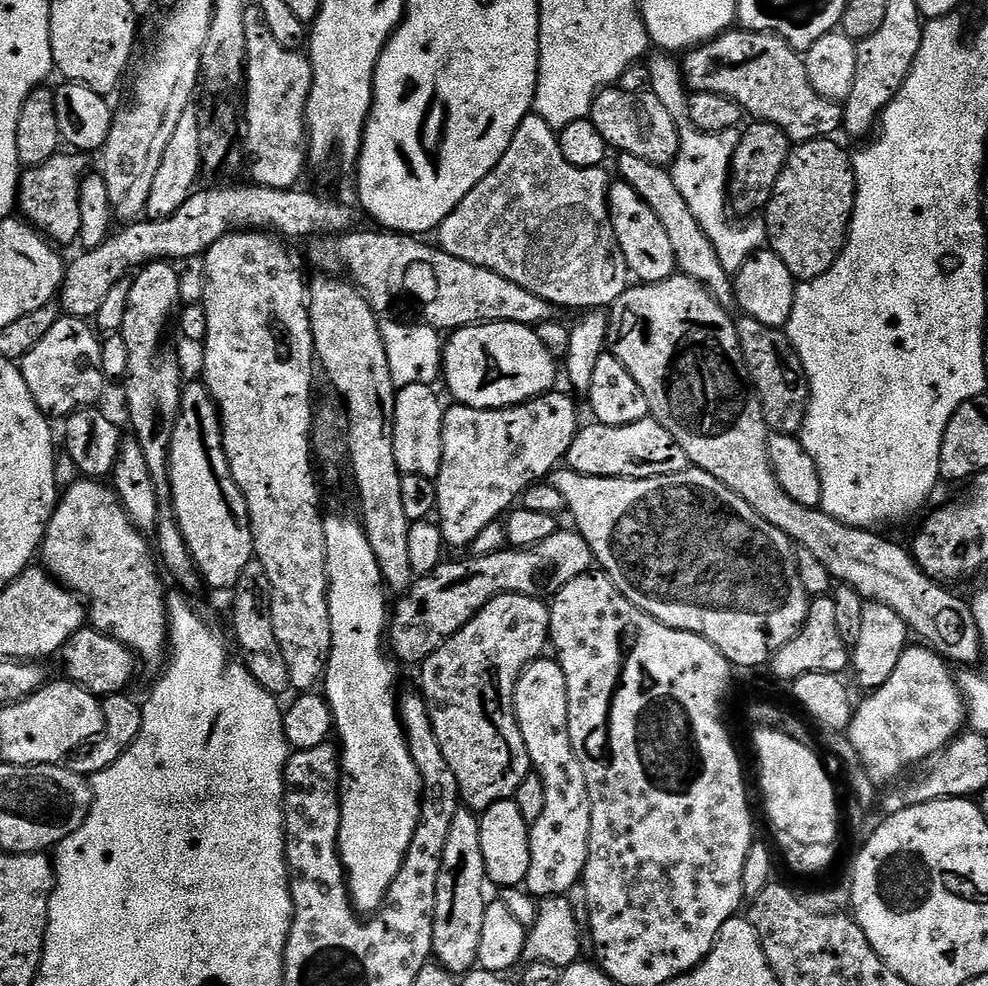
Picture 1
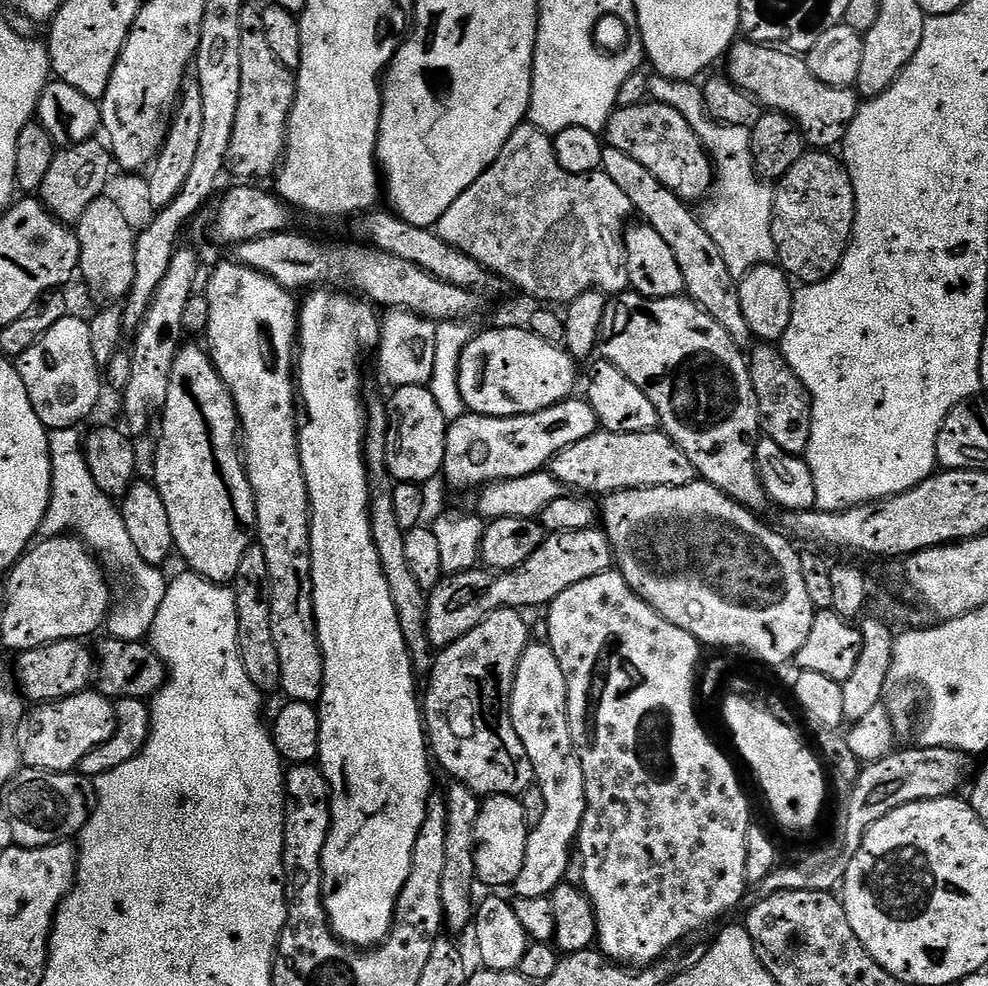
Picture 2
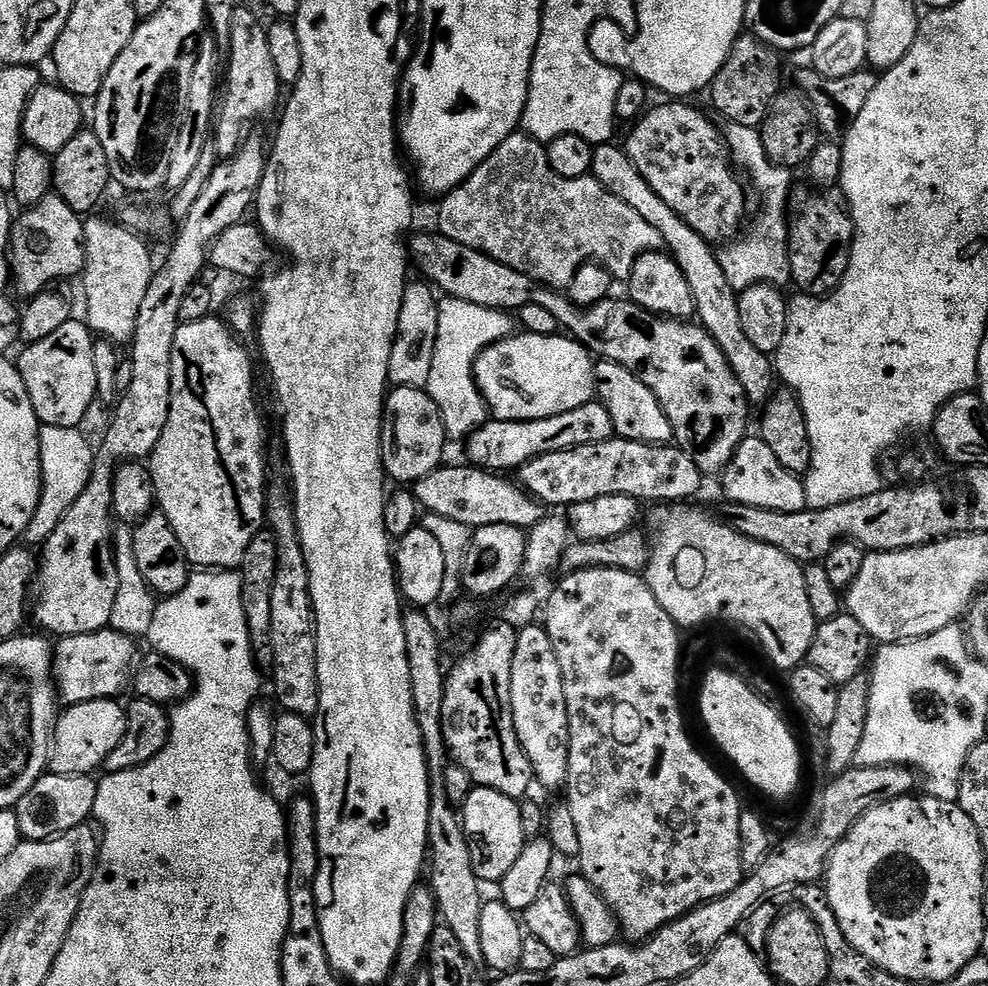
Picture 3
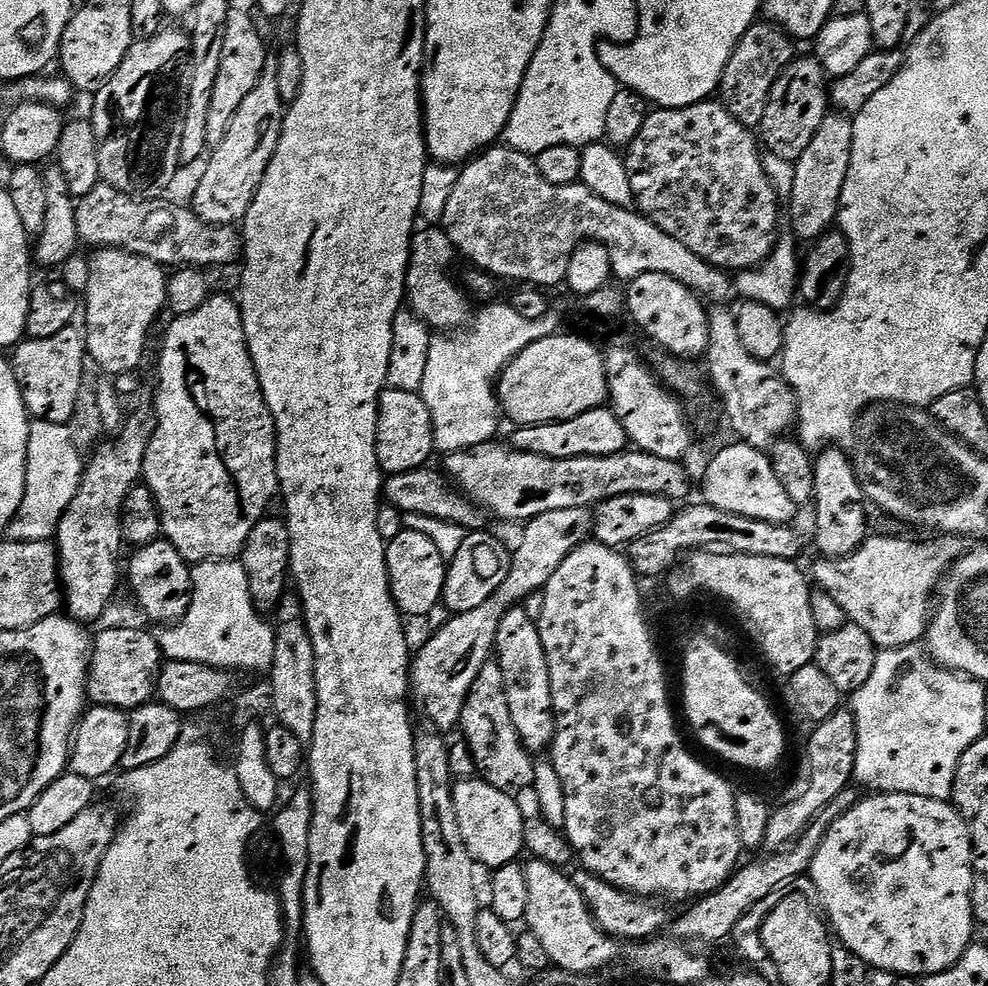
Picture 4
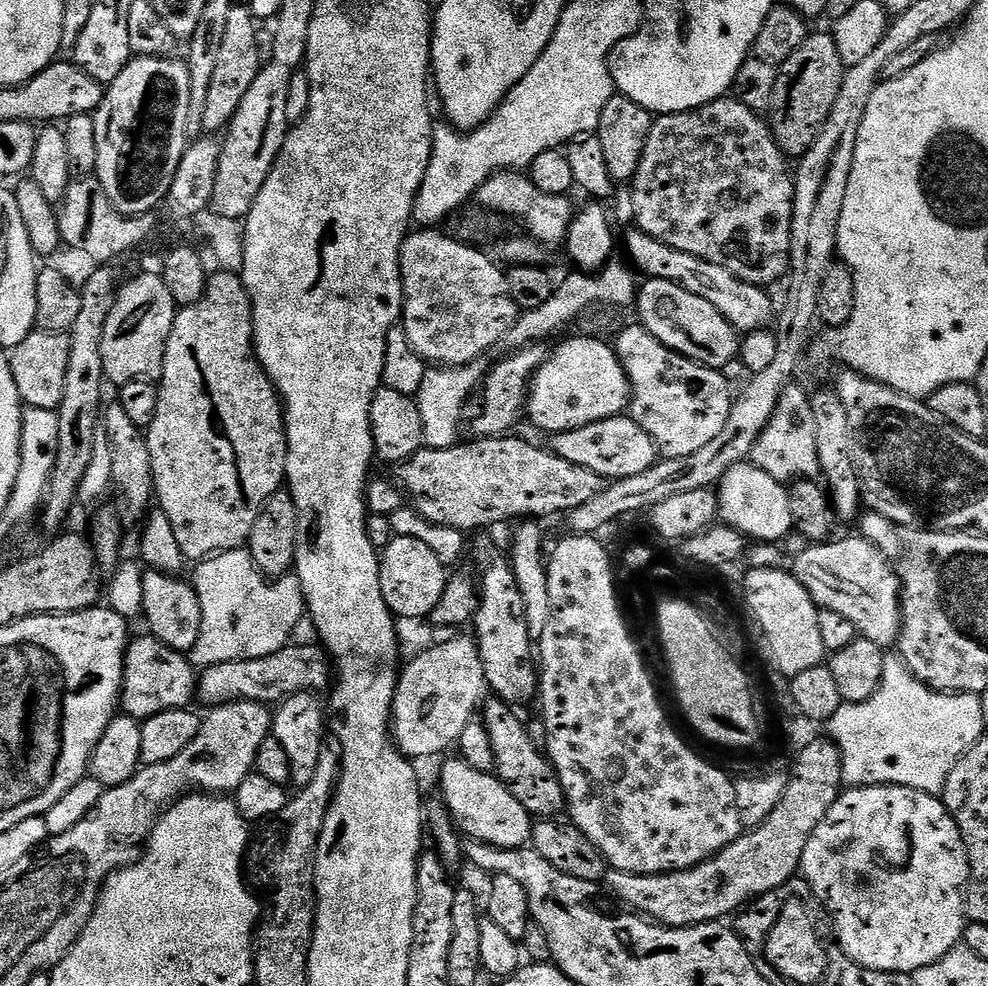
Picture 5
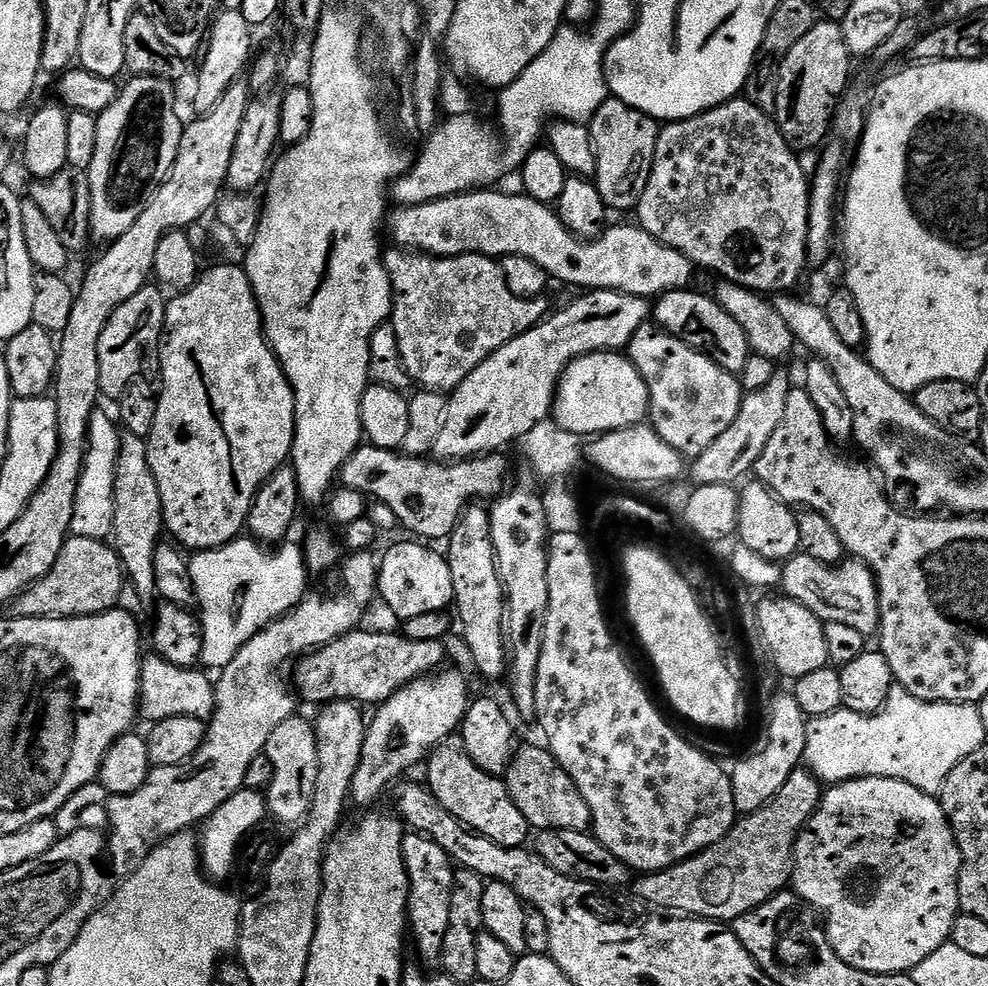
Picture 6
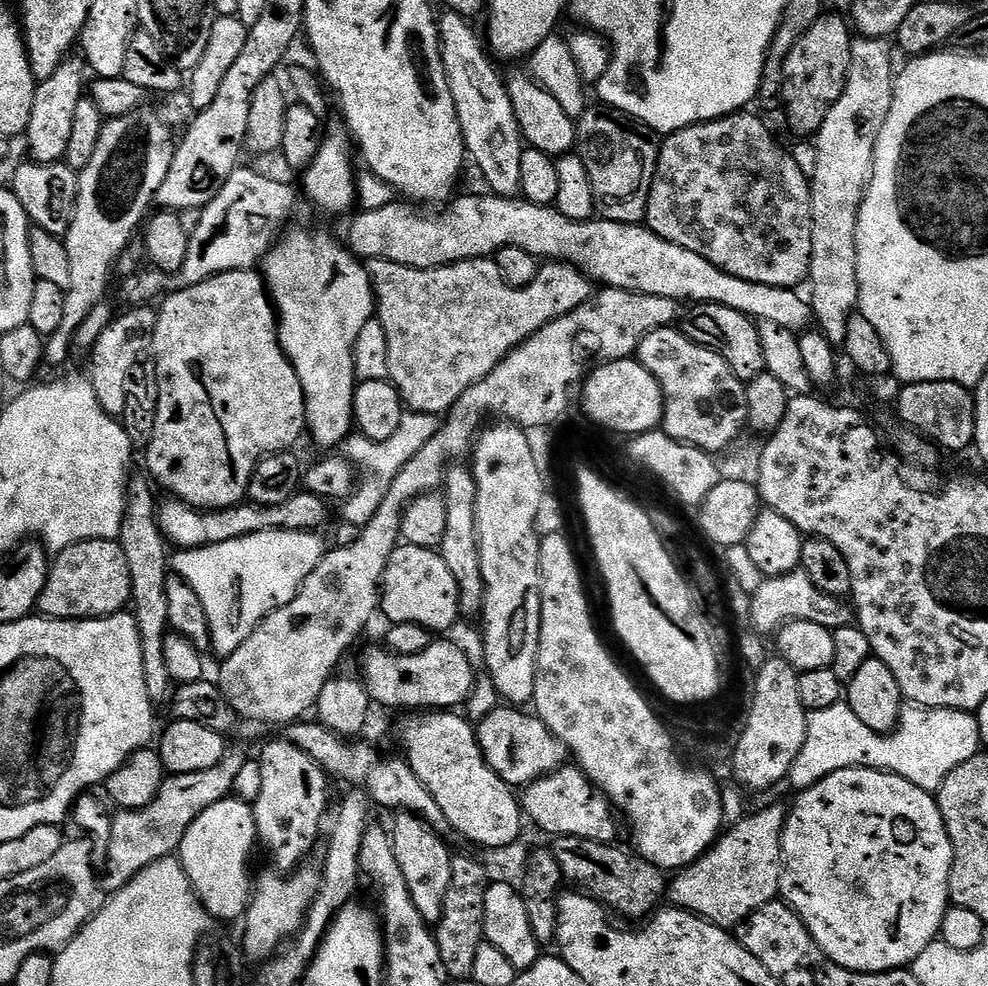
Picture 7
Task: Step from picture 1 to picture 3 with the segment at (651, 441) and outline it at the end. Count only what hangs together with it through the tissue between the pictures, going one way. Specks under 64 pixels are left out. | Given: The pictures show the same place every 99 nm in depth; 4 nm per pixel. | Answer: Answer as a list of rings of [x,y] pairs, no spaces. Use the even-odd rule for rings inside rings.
[[[613,438],[606,442],[598,442],[597,444],[587,444],[586,446],[578,446],[577,448],[571,448],[570,450],[562,450],[561,452],[547,452],[542,454],[538,458],[534,458],[529,464],[524,465],[518,472],[519,483],[523,488],[532,495],[532,499],[545,505],[551,506],[556,510],[567,510],[572,505],[578,502],[590,502],[590,498],[602,498],[603,496],[609,496],[610,494],[626,494],[630,498],[641,502],[647,502],[647,500],[656,500],[652,502],[688,502],[700,492],[700,487],[703,486],[704,480],[706,480],[705,473],[700,471],[700,467],[694,462],[694,458],[688,452],[683,452],[680,447],[675,443],[671,444],[647,444],[646,442],[638,442],[637,440],[622,440],[619,438]]]

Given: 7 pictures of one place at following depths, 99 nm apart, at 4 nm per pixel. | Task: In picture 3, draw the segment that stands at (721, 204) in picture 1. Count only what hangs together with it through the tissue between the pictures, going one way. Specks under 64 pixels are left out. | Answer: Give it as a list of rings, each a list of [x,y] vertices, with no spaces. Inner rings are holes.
[[[725,123],[722,128],[724,140],[732,151],[732,163],[756,187],[760,200],[764,203],[764,213],[760,221],[752,228],[752,236],[747,234],[725,243],[719,249],[720,265],[726,274],[730,286],[736,293],[745,292],[750,286],[772,284],[781,290],[792,284],[792,267],[790,266],[790,250],[788,249],[788,221],[790,219],[790,201],[794,191],[793,173],[787,168],[778,166],[766,154],[766,146],[762,146],[759,128],[738,126]]]

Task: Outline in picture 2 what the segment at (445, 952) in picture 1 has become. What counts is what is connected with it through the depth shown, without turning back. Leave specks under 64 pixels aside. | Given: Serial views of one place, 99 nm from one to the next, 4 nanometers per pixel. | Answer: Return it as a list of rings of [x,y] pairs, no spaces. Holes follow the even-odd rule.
[[[449,783],[448,792],[443,793],[448,825],[446,826],[446,870],[442,870],[442,906],[447,927],[464,928],[473,923],[474,899],[472,900],[472,884],[476,875],[472,843],[474,834],[472,827],[480,813],[481,797],[470,791],[464,784]]]

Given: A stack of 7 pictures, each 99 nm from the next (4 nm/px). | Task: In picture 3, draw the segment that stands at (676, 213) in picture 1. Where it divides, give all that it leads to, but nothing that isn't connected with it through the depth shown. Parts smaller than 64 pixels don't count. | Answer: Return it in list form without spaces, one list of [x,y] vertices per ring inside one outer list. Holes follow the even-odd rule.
[[[616,142],[595,145],[590,175],[603,188],[610,190],[614,198],[622,198],[622,202],[626,202],[630,210],[646,218],[646,222],[650,222],[650,226],[654,226],[654,230],[662,234],[667,254],[676,261],[682,274],[686,274],[686,282],[690,282],[690,290],[696,303],[695,319],[726,354],[738,382],[742,382],[742,390],[748,396],[749,405],[767,404],[774,391],[774,364],[769,353],[757,350],[742,331],[742,321],[738,314],[738,293],[734,286],[730,286],[730,281],[722,271],[717,249],[700,234],[690,230],[690,226],[686,226],[686,222],[682,222],[682,218],[678,218],[678,214],[674,214],[674,210],[670,210],[670,206],[666,206],[666,202],[662,202],[662,198],[658,198],[654,190],[650,190],[650,182],[646,182],[646,178],[638,174],[638,166],[634,166],[627,151],[621,145],[619,148]]]

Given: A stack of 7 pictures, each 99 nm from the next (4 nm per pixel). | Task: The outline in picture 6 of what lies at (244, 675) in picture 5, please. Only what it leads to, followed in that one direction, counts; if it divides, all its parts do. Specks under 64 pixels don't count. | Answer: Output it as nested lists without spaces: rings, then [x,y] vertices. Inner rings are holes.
[[[364,631],[348,632],[332,644],[317,648],[295,661],[294,688],[301,701],[309,700],[315,706],[323,706],[336,700],[351,700],[361,706],[379,706],[408,683],[435,673],[443,665],[440,663],[445,663],[443,640],[418,642],[399,631]]]

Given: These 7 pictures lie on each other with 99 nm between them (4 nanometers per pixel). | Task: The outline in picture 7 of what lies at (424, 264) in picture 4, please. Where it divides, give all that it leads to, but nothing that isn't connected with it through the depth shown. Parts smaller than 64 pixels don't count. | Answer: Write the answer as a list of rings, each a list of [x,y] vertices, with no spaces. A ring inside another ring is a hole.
[[[492,258],[463,260],[441,268],[411,268],[398,266],[398,262],[369,260],[366,267],[376,294],[375,315],[386,330],[386,348],[390,350],[388,380],[400,391],[405,409],[431,416],[446,414],[472,384],[482,382],[518,345],[594,295],[593,281],[579,268],[563,262],[545,263],[538,278],[525,288],[511,288]]]

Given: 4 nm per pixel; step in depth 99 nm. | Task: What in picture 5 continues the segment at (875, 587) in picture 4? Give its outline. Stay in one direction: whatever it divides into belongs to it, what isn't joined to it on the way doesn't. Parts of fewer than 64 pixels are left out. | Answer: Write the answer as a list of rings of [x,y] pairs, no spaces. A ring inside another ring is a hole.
[[[859,534],[848,536],[845,540],[829,539],[827,542],[812,542],[796,556],[794,575],[798,582],[806,588],[810,598],[820,608],[834,610],[834,614],[842,614],[850,622],[854,622],[857,633],[874,642],[885,650],[891,649],[900,639],[900,580],[896,570],[889,564],[885,556],[876,549],[871,540],[864,539]]]

